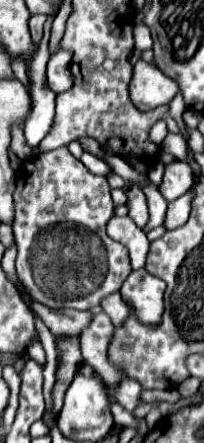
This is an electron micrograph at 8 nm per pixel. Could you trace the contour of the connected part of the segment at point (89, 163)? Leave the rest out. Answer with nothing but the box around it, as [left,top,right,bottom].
[81,153,109,175]

